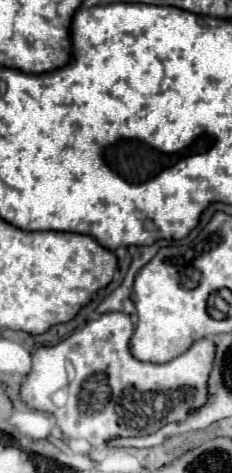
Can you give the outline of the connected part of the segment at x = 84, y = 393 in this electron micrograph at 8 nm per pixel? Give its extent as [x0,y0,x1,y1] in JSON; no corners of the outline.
[20,313,216,445]

